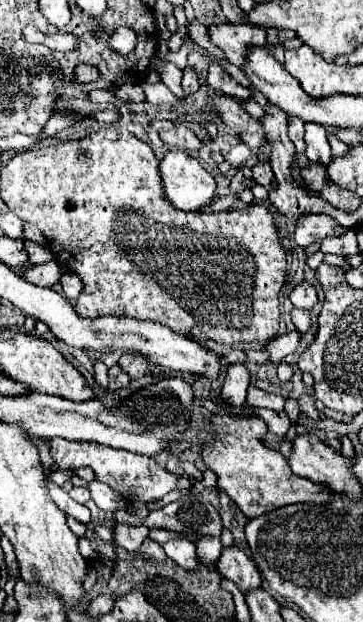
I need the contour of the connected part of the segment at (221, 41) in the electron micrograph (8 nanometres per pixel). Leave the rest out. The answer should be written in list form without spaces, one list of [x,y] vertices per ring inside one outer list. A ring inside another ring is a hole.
[[[215,25],[207,27],[209,41],[219,47],[225,57],[239,67],[243,61],[243,45],[265,45],[267,33],[261,27],[253,25]]]

